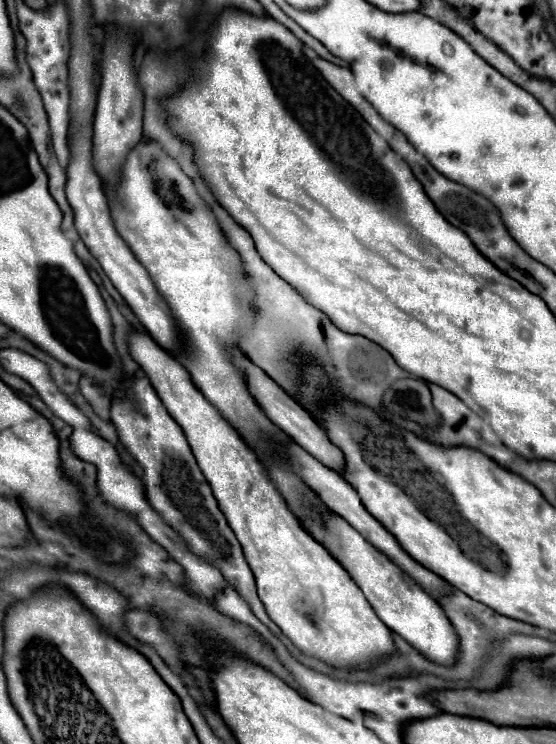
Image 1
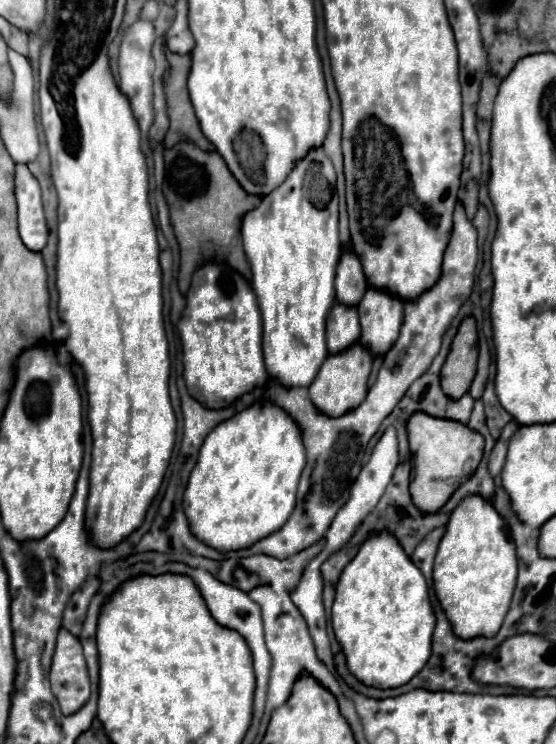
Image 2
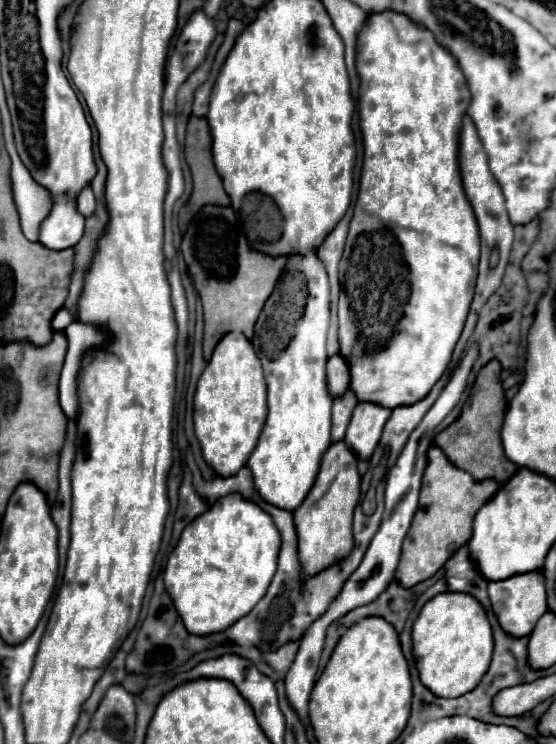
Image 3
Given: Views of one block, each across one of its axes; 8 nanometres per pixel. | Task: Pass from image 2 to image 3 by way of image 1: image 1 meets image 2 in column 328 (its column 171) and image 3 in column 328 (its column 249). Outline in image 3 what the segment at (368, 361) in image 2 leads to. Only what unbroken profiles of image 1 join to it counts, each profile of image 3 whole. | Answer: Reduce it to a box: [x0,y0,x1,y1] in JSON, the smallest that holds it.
[294,440,360,576]

